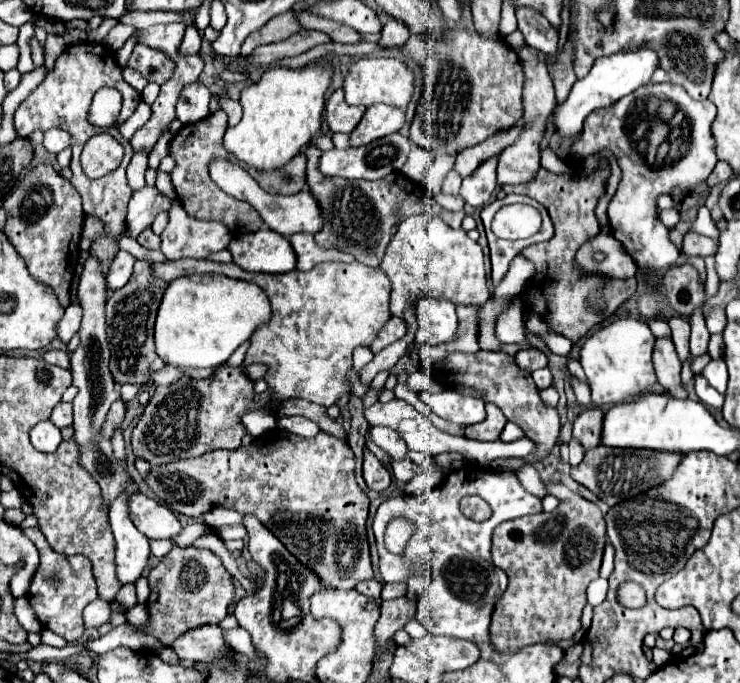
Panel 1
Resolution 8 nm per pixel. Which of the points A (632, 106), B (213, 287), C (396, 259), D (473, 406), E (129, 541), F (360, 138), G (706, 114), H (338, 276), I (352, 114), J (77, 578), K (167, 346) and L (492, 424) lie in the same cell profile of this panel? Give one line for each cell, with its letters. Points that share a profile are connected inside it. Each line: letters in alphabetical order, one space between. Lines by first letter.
A G
B K
C
D
E
F
H
I
J
L

